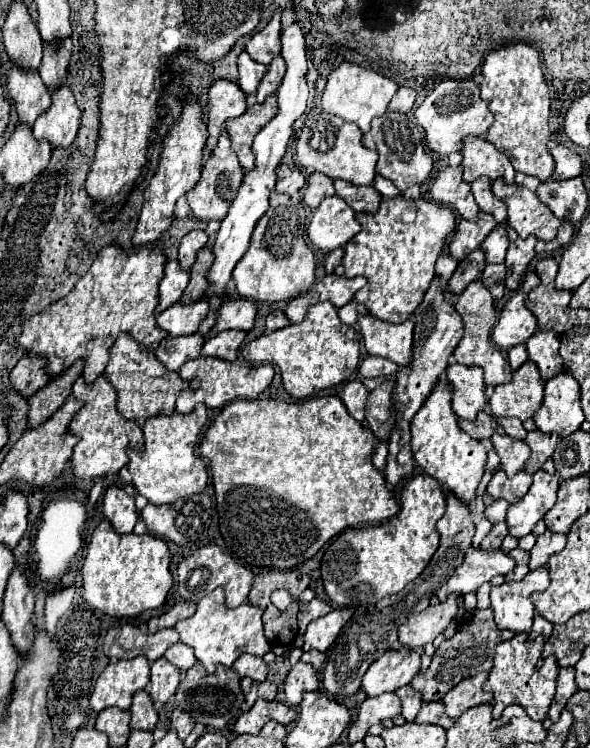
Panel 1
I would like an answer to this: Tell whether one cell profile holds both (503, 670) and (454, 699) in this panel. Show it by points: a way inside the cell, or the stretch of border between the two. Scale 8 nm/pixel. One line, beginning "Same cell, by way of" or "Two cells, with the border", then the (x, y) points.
Two cells, with the border (488, 673), (488, 678), (487, 680), (485, 680), (485, 683), (483, 684), (483, 690), (485, 692), (493, 693), (494, 698), (492, 703)

